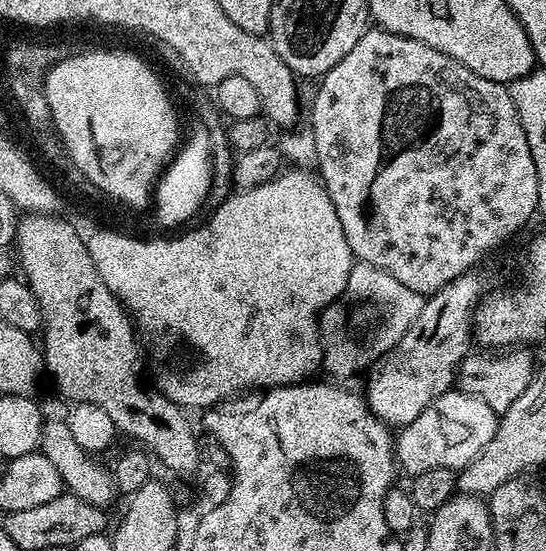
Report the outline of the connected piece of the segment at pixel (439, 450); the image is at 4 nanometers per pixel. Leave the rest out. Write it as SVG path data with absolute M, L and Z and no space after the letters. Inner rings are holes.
M461 388L448 390L443 396L439 396L411 424L400 427L395 438L395 461L402 471L406 470L409 476L422 474L431 468L447 468L454 472L460 472L464 466L471 464L487 444L491 444L491 436L495 436L499 415L491 412L487 404L476 394L470 394Z

